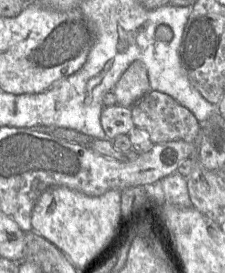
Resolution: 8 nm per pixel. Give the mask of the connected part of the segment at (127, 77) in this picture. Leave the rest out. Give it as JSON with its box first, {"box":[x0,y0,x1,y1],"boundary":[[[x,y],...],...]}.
{"box":[112,61,150,108],"boundary":[[[141,61],[132,62],[121,75],[112,91],[116,97],[116,105],[131,108],[150,91],[145,65]]]}

